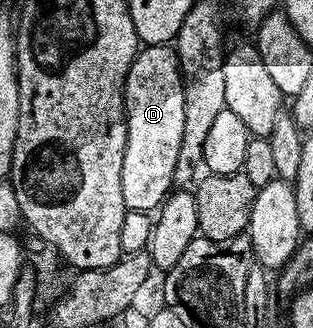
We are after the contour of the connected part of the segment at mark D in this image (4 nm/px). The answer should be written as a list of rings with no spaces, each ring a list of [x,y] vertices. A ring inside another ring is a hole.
[[[149,44],[140,47],[135,55],[133,66],[129,66],[127,81],[123,87],[123,104],[127,107],[127,141],[125,142],[125,158],[121,166],[121,198],[125,198],[125,206],[128,212],[139,211],[148,214],[154,213],[162,205],[172,191],[175,179],[173,170],[177,170],[177,154],[181,150],[181,133],[185,131],[185,94],[183,93],[183,79],[179,73],[179,59],[171,44]]]

